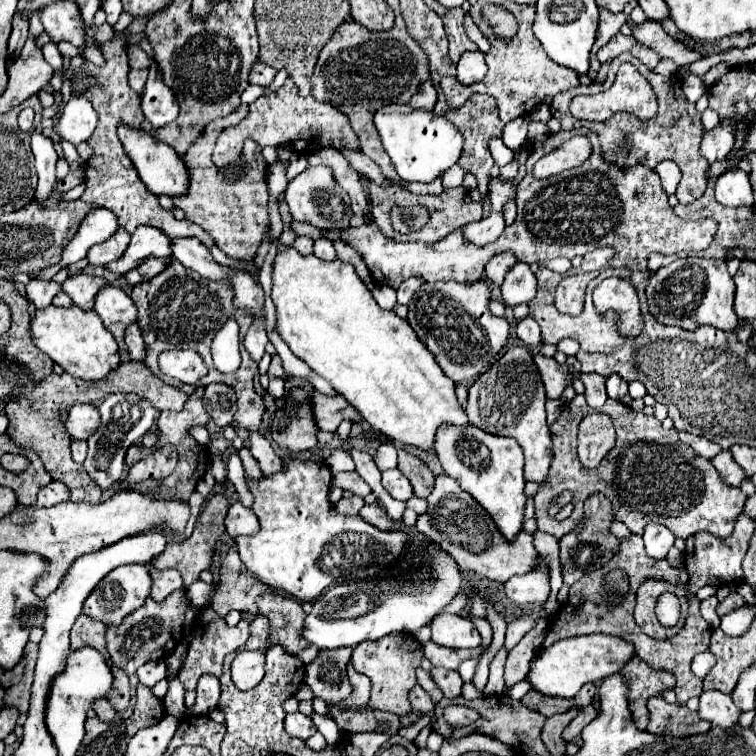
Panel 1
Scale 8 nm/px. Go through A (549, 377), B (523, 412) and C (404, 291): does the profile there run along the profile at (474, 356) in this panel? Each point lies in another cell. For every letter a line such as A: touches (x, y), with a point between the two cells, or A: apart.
A: apart
B: touches (486, 368)
C: touches (416, 292)

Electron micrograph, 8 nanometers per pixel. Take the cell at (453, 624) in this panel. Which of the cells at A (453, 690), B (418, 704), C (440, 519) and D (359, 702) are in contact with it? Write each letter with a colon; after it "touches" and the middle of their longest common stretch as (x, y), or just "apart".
A: apart
B: apart
C: touches (449, 613)
D: apart

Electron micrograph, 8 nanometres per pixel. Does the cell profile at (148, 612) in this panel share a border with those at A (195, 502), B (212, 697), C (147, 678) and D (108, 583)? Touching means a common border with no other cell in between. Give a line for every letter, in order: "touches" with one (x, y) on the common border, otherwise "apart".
A: apart
B: apart
C: touches (145, 663)
D: touches (128, 614)

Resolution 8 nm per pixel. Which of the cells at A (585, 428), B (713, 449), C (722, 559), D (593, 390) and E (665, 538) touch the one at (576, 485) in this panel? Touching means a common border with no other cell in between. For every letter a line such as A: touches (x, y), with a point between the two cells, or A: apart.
A: touches (607, 453)
B: touches (691, 448)
C: touches (717, 535)
D: touches (586, 401)
E: touches (662, 525)

